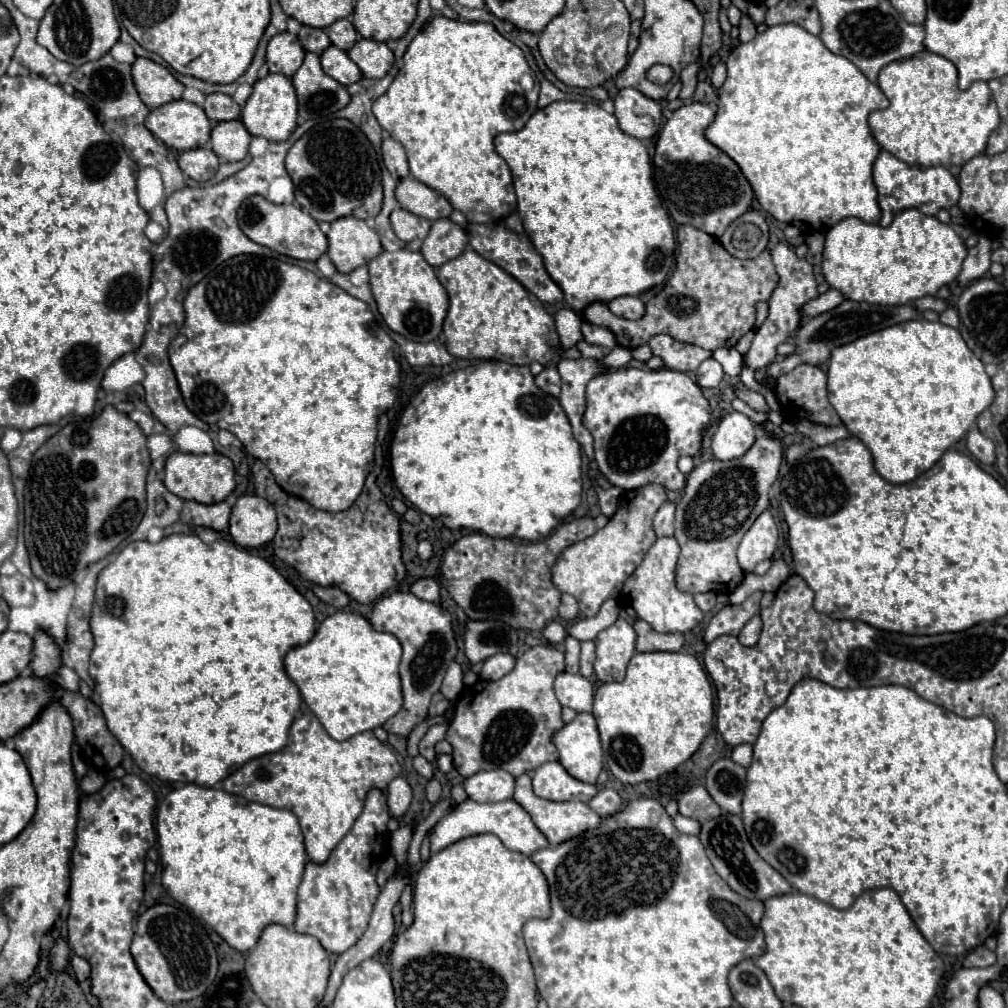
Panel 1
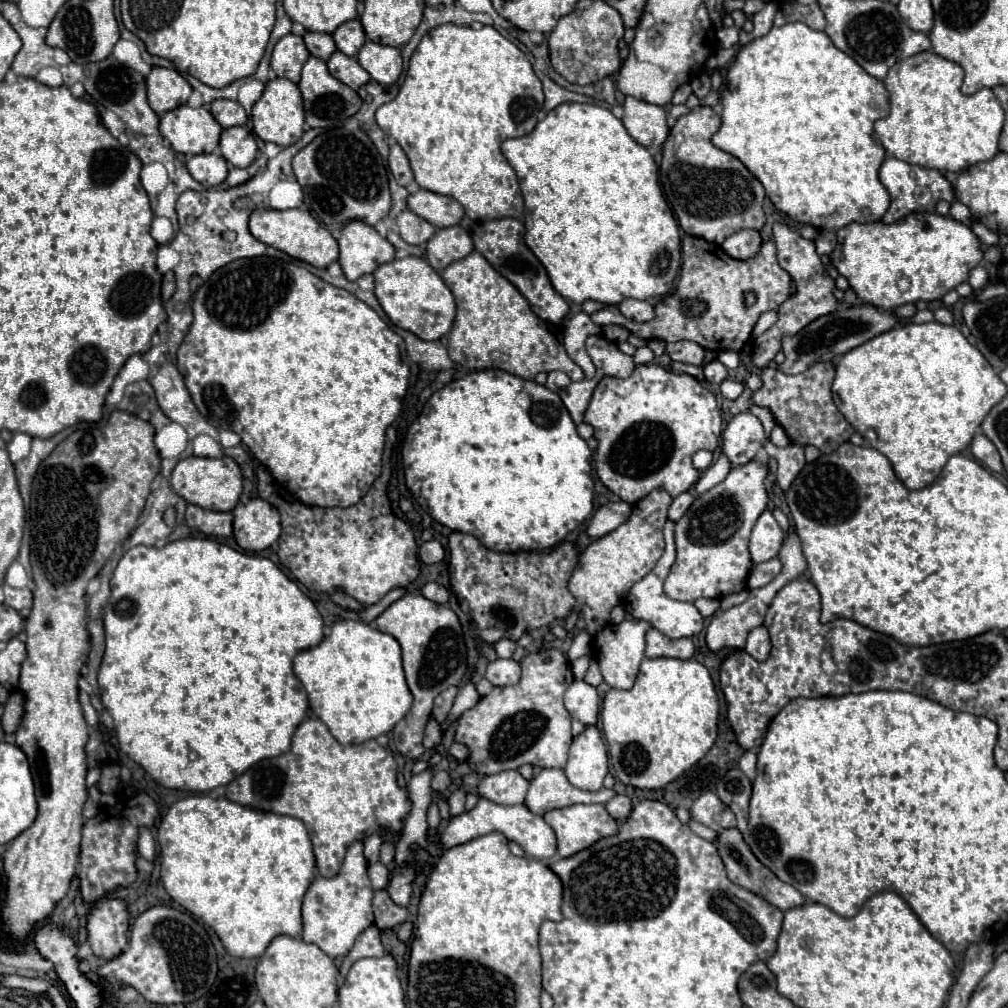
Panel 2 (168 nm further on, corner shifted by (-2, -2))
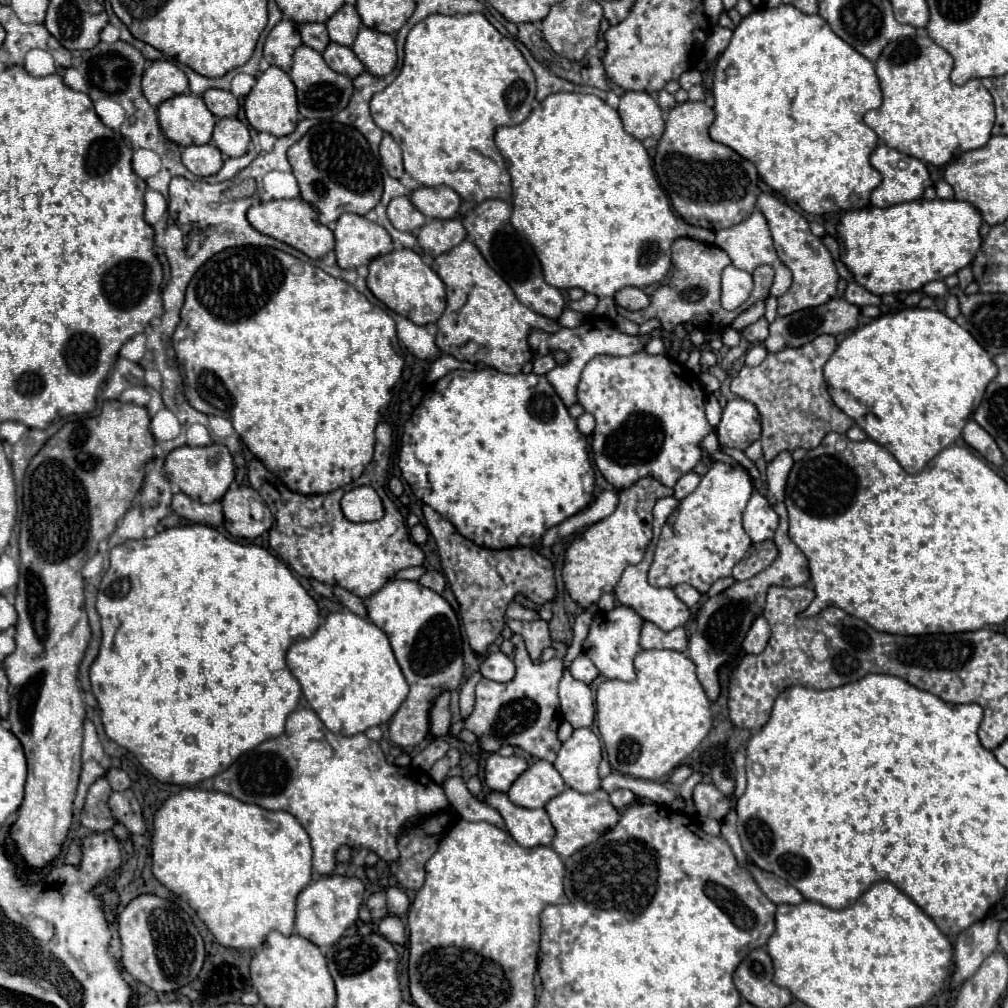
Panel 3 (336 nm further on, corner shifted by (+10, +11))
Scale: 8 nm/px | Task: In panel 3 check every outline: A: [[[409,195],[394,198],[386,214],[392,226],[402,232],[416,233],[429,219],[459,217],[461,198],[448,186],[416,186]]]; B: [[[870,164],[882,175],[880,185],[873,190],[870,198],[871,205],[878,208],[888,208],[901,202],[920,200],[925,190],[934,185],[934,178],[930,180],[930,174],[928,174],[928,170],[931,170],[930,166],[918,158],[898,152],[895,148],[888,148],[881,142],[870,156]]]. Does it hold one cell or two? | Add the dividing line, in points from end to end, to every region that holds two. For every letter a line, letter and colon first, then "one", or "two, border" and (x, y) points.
A: two, border (409, 195), (409, 201), (428, 219)
B: one

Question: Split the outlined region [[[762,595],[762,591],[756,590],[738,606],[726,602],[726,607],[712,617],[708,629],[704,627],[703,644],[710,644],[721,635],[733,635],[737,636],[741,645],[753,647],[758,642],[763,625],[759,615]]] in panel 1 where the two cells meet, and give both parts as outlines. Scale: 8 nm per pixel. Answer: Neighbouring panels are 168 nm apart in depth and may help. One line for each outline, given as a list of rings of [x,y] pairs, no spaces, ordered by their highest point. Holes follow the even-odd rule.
[[[756,590],[752,593],[750,597],[746,598],[744,602],[738,606],[732,606],[728,602],[725,603],[724,609],[720,609],[708,629],[704,627],[703,632],[703,644],[707,645],[712,643],[717,637],[721,635],[733,635],[737,636],[740,633],[744,624],[754,617],[754,615],[759,614],[760,608],[760,598],[763,592]]]
[[[756,614],[754,617],[750,618],[750,620],[744,624],[744,627],[742,627],[740,633],[737,635],[737,639],[740,641],[741,645],[745,647],[753,647],[753,645],[758,642],[762,625],[762,618],[760,618],[759,614]]]

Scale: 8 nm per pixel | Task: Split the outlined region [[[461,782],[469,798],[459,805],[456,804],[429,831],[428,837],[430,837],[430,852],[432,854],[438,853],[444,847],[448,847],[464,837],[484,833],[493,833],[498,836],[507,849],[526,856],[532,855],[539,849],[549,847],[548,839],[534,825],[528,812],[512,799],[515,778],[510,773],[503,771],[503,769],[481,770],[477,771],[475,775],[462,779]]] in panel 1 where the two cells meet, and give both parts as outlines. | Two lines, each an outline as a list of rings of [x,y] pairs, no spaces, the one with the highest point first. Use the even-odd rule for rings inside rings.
[[[503,769],[477,771],[461,782],[468,797],[478,803],[497,803],[514,794],[515,778]]]
[[[468,798],[463,803],[456,804],[429,832],[430,852],[432,854],[438,853],[444,847],[448,847],[448,845],[452,845],[452,843],[456,843],[456,841],[460,841],[464,837],[484,833],[493,833],[498,836],[498,839],[502,841],[507,849],[526,856],[532,855],[539,849],[549,847],[548,839],[534,825],[528,812],[512,798],[505,801],[497,801],[497,803],[478,803]]]

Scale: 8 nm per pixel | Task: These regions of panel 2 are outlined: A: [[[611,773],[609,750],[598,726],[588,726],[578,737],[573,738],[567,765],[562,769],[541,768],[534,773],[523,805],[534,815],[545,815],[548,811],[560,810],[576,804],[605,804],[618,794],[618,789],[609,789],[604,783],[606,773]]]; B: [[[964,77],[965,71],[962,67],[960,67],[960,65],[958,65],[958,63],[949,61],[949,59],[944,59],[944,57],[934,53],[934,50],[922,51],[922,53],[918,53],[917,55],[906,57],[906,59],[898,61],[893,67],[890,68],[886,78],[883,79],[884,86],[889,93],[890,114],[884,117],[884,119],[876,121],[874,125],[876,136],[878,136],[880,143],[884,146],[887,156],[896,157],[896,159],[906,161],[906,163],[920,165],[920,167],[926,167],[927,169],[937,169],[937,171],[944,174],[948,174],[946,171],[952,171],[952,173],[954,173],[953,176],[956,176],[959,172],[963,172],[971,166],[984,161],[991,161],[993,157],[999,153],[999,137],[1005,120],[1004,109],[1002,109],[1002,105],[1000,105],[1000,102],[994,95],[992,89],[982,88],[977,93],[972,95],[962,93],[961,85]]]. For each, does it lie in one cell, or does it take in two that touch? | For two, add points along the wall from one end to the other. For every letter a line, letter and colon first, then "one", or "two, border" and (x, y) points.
A: two, border (564, 770), (563, 773), (567, 779), (574, 786), (583, 790), (594, 791), (606, 786)
B: one

